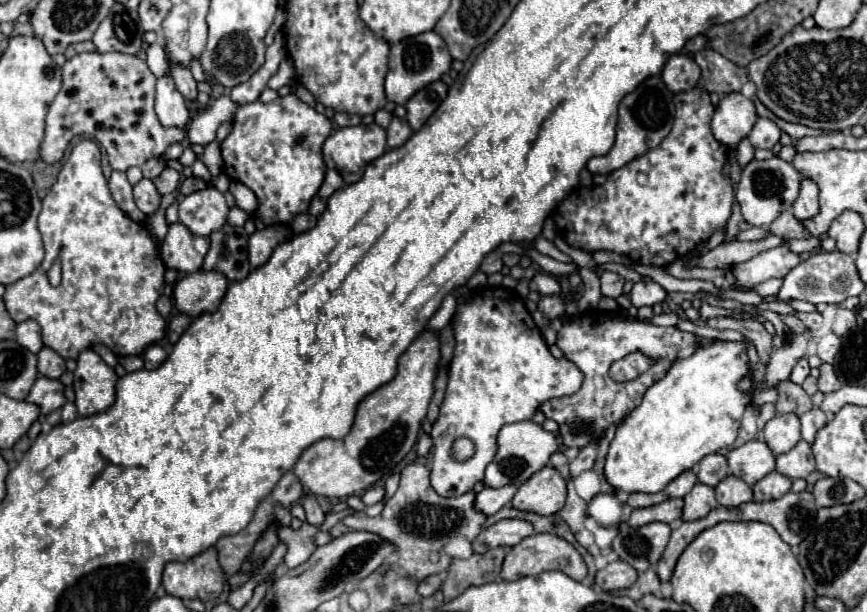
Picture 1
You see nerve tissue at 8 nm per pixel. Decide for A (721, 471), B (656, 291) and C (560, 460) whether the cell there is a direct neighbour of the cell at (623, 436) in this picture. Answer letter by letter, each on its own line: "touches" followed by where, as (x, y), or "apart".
A: touches (705, 456)
B: apart
C: apart

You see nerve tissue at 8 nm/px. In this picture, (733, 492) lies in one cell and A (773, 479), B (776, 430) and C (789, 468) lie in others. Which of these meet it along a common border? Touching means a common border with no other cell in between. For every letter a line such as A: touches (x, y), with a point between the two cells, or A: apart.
A: touches (752, 492)
B: apart
C: apart

